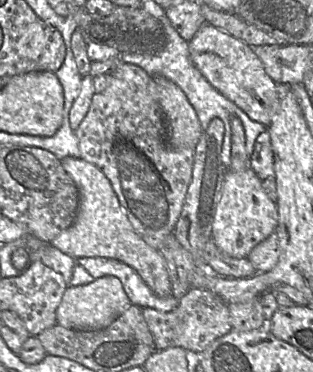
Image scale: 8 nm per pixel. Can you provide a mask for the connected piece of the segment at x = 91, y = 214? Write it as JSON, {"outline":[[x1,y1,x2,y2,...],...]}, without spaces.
{"outline":[[67,156,61,159,60,163,78,188,79,207,73,224,49,244,74,259,102,257,121,261,134,268,156,296,172,295,172,285,164,258,135,232,104,173,82,158]]}

